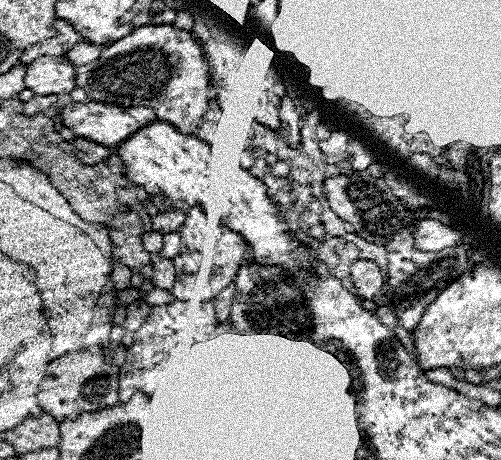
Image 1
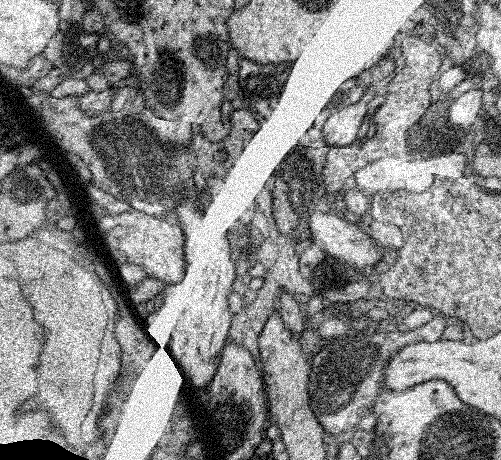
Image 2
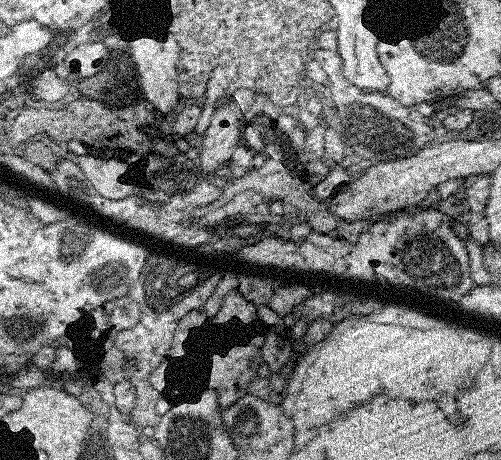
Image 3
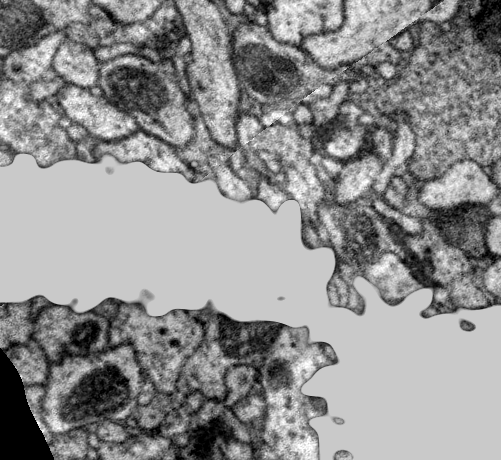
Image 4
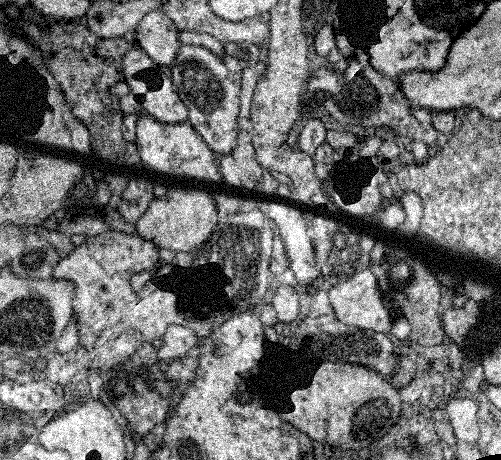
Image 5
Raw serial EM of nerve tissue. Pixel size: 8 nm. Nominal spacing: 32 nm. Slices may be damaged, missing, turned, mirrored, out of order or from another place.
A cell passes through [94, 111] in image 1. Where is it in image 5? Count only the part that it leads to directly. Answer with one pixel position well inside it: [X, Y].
[158, 97]

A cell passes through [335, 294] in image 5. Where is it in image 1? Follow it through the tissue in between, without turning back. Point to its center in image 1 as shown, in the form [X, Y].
[431, 235]

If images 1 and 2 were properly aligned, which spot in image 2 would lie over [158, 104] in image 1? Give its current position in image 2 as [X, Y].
[219, 392]

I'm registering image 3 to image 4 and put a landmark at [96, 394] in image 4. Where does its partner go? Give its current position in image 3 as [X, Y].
[192, 446]

